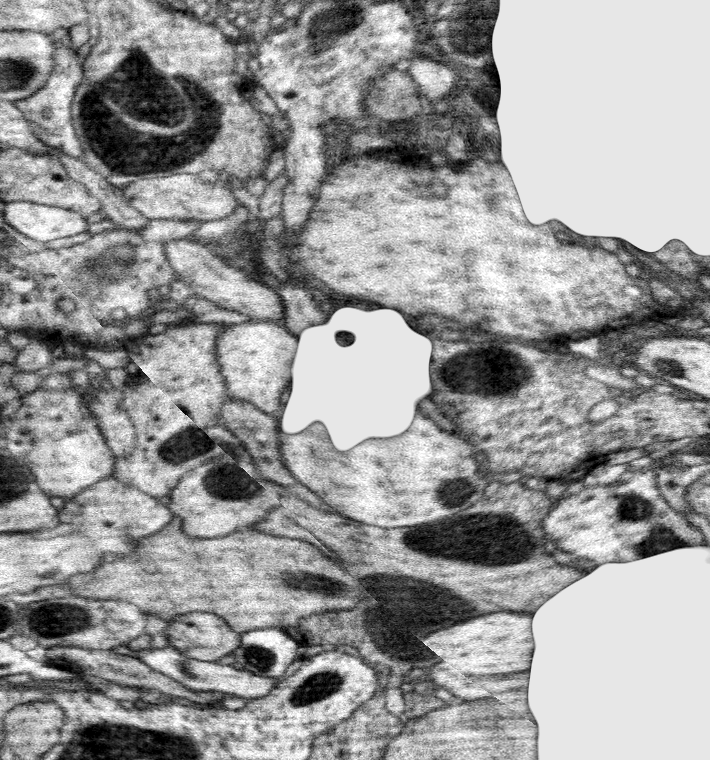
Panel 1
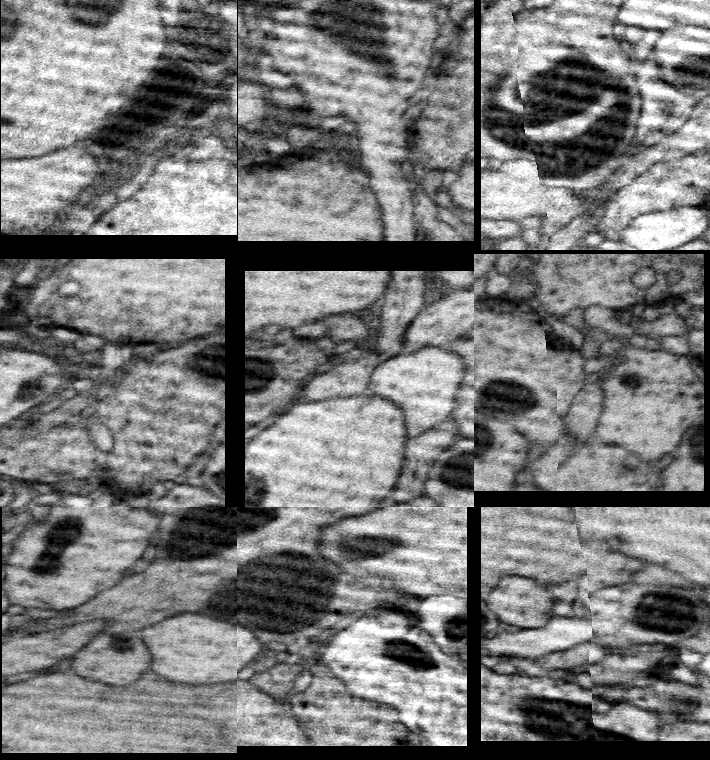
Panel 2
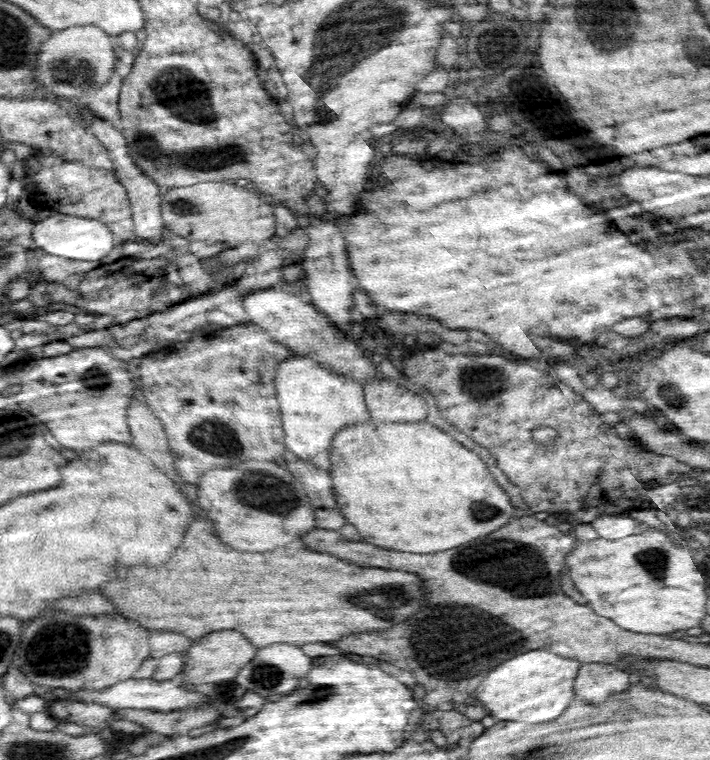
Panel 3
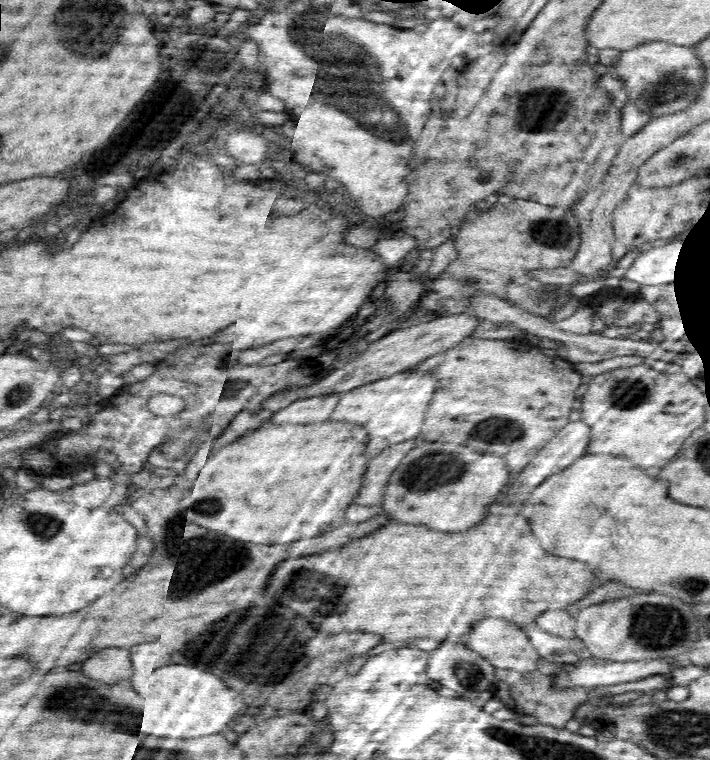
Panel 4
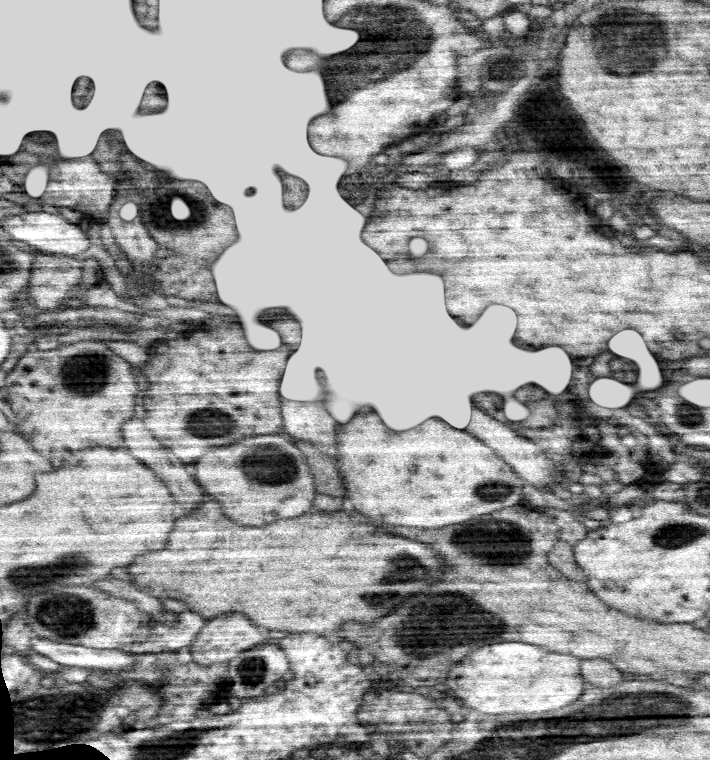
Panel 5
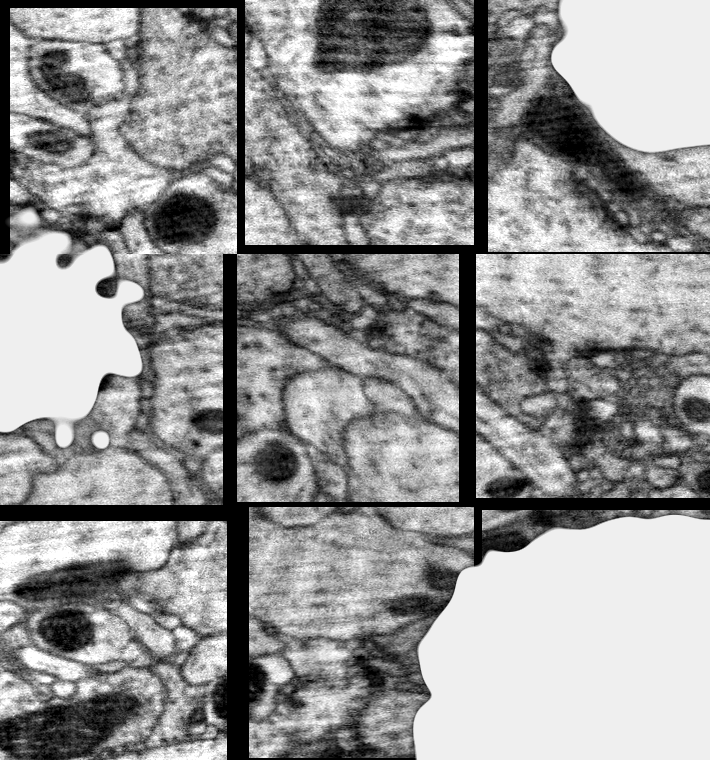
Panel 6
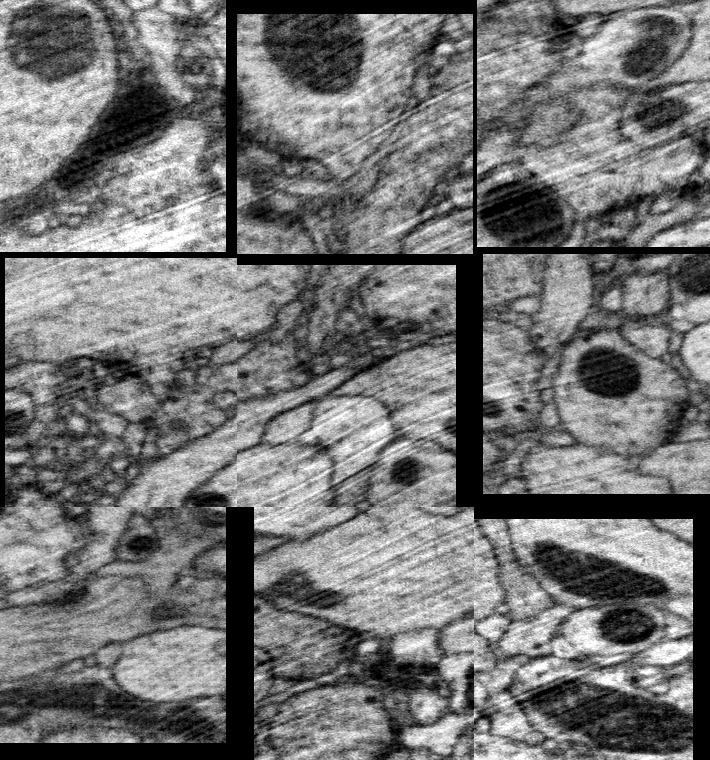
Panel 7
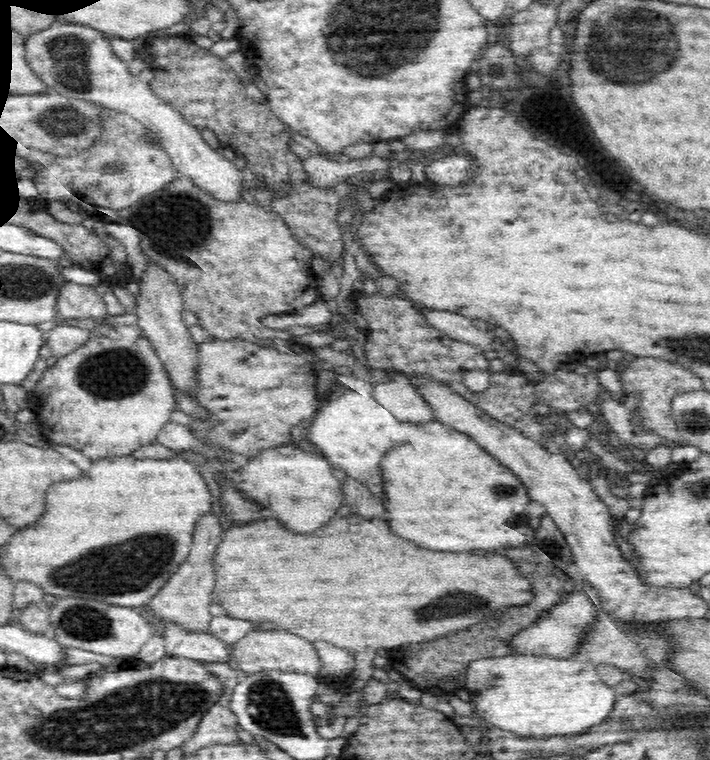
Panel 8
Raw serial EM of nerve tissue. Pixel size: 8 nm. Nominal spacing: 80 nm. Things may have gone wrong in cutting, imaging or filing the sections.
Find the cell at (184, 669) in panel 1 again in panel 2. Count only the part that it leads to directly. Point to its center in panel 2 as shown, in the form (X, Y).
(560, 634)

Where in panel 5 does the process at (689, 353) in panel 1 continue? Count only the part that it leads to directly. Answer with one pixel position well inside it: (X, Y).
(704, 412)

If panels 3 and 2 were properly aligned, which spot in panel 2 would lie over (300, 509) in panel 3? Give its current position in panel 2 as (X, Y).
(431, 482)

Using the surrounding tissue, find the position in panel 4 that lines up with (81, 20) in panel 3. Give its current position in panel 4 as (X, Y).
(670, 33)

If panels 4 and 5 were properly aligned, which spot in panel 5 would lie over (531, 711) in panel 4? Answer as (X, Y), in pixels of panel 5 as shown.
(191, 701)

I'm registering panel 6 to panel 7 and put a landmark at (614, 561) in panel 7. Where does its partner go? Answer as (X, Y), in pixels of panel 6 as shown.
(75, 560)

